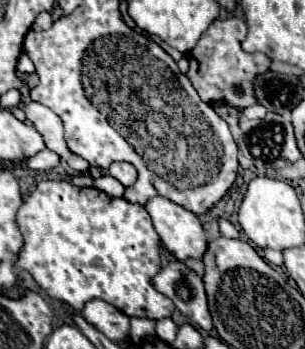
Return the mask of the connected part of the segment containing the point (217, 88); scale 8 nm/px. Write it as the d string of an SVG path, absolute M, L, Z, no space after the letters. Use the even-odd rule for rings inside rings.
M241 17L215 19L209 25L209 29L201 35L197 45L189 51L187 77L205 103L223 101L235 109L245 109L257 103L257 97L253 97L253 81L257 75L269 71L271 59L267 55L249 55L241 49L241 41L245 39L245 29L247 25ZM235 85L243 87L243 95L235 93Z

